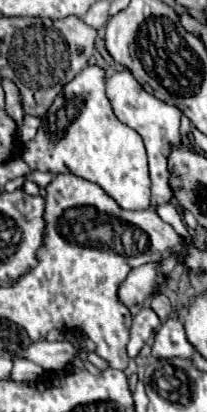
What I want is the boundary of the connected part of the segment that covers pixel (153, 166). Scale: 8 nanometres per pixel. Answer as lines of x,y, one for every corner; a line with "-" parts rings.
127,69
117,71
113,77
107,79
107,97
109,97
111,107
113,107
115,115
119,117
119,121
129,125
131,129
135,129
143,137
147,157
149,157
149,175
151,175
151,183
153,183
151,185
151,203
153,205
169,203
171,187
167,185
169,173
165,169
165,163
167,163
169,145
179,145
181,143
181,135
179,135
181,111
175,105
169,105
169,103
153,97
151,93
147,93
141,87
141,83

